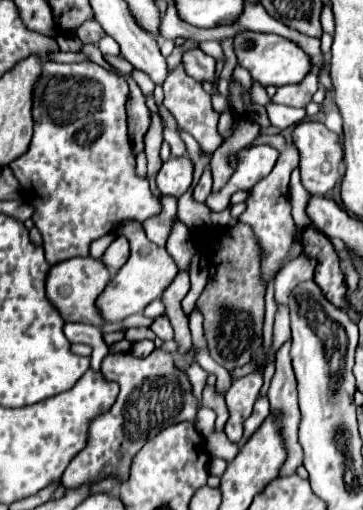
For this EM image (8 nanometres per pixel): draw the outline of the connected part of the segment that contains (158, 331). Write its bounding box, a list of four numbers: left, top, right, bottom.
[150,316,174,342]

